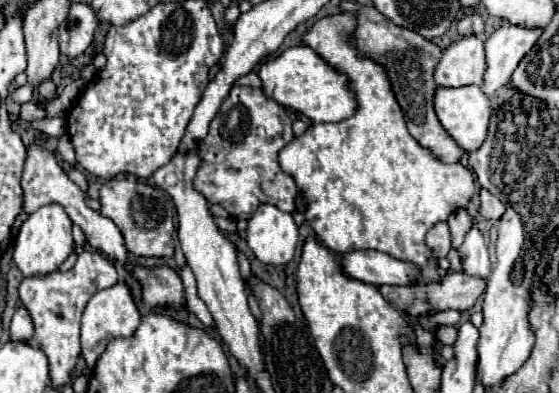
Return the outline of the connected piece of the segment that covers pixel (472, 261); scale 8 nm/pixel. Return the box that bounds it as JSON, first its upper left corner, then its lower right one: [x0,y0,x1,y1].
[459,225,491,281]

